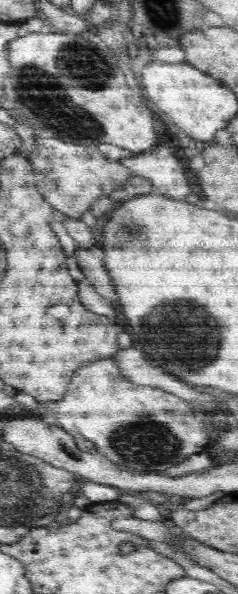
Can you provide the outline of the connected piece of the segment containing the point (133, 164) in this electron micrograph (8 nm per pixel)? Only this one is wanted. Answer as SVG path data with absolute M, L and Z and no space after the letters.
M161 146L157 154L143 154L137 158L125 158L121 164L131 169L133 174L147 177L158 188L159 194L177 200L184 200L191 194L191 186L169 146Z

